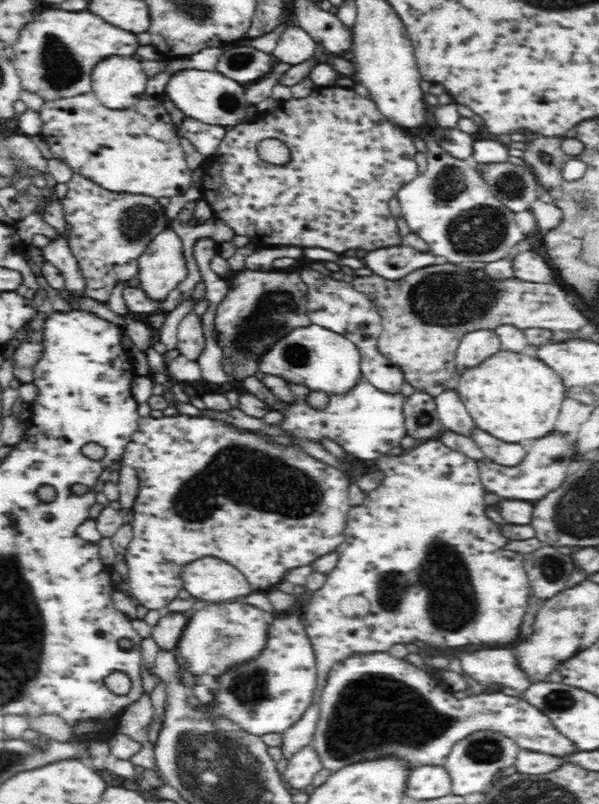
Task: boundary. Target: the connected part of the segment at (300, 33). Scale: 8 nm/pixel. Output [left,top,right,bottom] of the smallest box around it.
[272,24,317,65]

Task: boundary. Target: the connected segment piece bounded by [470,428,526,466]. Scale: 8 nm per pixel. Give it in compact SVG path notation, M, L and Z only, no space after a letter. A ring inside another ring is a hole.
M474 428L470 432L470 438L474 440L475 444L478 444L480 451L485 454L485 458L502 466L518 466L526 456L526 450L520 443L502 442L480 428Z

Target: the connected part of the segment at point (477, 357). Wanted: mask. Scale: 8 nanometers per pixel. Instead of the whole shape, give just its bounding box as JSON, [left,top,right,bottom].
[457,329,505,370]

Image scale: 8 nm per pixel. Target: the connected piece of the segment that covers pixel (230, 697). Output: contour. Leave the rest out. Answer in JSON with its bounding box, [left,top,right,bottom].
[201,614,318,736]

